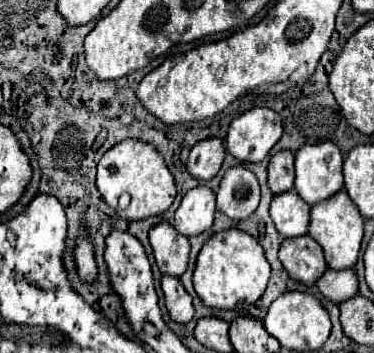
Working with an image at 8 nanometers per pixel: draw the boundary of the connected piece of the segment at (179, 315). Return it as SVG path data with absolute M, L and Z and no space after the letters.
M162 275L162 291L166 299L166 309L176 323L188 323L194 317L192 297L186 293L182 281L178 277Z

